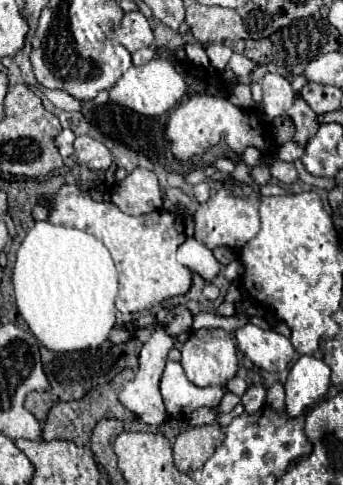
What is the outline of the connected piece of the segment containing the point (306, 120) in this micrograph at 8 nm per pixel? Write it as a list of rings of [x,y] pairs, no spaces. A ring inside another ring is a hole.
[[[300,95],[300,105],[292,105],[292,127],[294,127],[294,137],[292,141],[298,145],[306,145],[318,131],[318,115],[308,107],[308,103]]]

